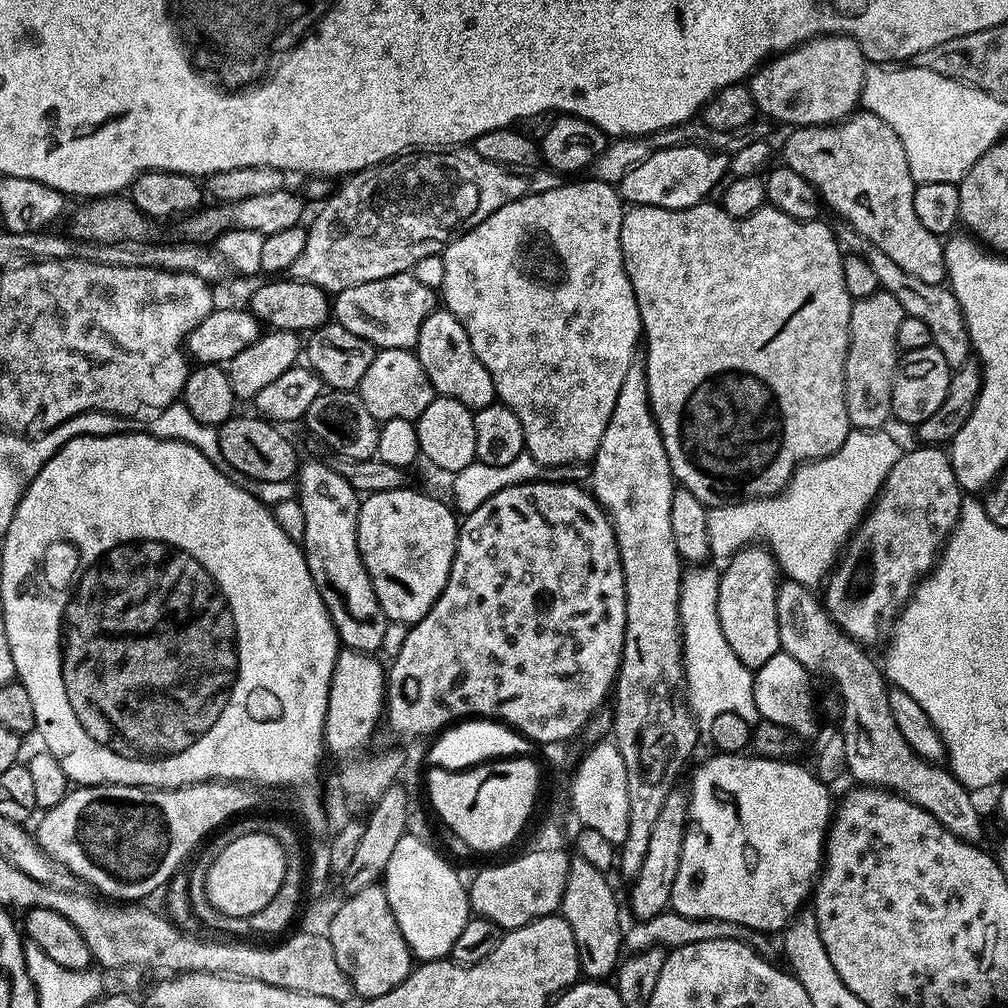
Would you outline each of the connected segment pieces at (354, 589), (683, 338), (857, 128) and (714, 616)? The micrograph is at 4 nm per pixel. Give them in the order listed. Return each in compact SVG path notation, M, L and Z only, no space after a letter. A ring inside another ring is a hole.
M320 458L308 460L305 464L303 461L294 480L298 485L302 514L306 518L302 541L304 557L318 587L332 591L327 593L326 600L332 625L340 636L341 645L353 652L379 653L386 617L380 609L374 586L370 582L370 574L358 550L356 523L361 497L346 478L332 470Z
M707 202L690 208L641 204L625 211L620 245L627 276L639 306L644 342L648 344L644 365L652 413L656 415L656 425L660 427L660 437L666 446L673 477L706 506L775 493L785 487L797 462L838 452L848 436L850 425L844 401L844 363L854 301L846 290L844 256L835 231L832 232L822 221L820 218L794 219L769 204L754 214L741 217L727 214L723 205Z
M857 110L851 116L834 124L811 124L808 128L793 127L792 132L784 140L783 163L790 170L802 174L820 194L820 199L828 204L840 216L845 216L847 223L855 231L872 241L887 256L894 258L904 272L917 274L927 273L932 260L924 256L924 240L926 233L922 222L918 222L918 214L914 214L914 190L917 183L912 179L910 166L906 162L906 150L902 150L902 142L898 142L898 134L882 122L882 118L873 112Z
M708 566L683 573L680 582L680 639L684 666L684 700L699 729L706 730L719 714L738 714L754 725L758 720L754 702L753 671L745 667L730 648L718 618L719 571Z

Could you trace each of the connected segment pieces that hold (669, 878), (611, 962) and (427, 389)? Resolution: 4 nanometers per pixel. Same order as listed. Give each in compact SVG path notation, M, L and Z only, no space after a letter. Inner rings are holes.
M674 790L666 798L666 806L662 806L662 811L654 821L654 830L650 830L650 846L646 846L646 858L642 858L640 872L631 881L632 912L636 918L654 916L657 915L658 910L669 907L674 878L678 874L680 865L680 851L687 823L688 797L683 791Z
M573 855L566 890L560 903L559 915L570 926L578 946L581 973L592 982L607 981L615 973L624 948L625 929L620 928L620 904L616 901L615 890L608 885L608 879L602 870L590 866L586 858Z
M382 348L377 351L370 366L366 366L358 395L362 406L366 406L366 410L370 410L378 422L390 418L406 418L415 422L419 420L422 410L430 406L434 389L426 370L422 370L422 362L416 357L415 351L407 348Z

